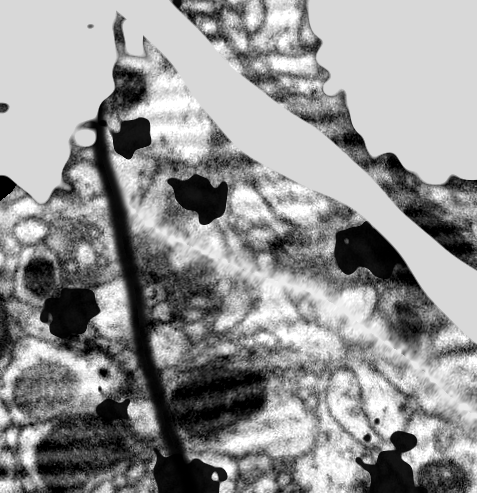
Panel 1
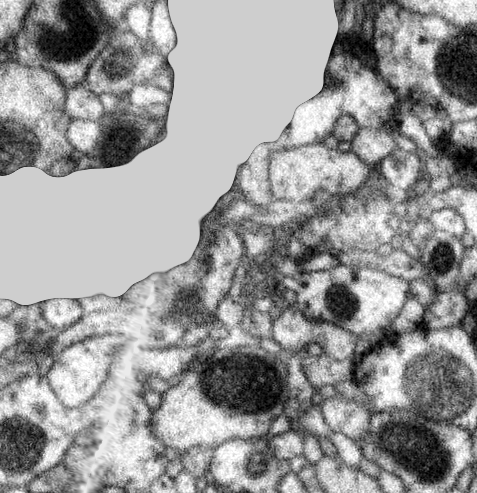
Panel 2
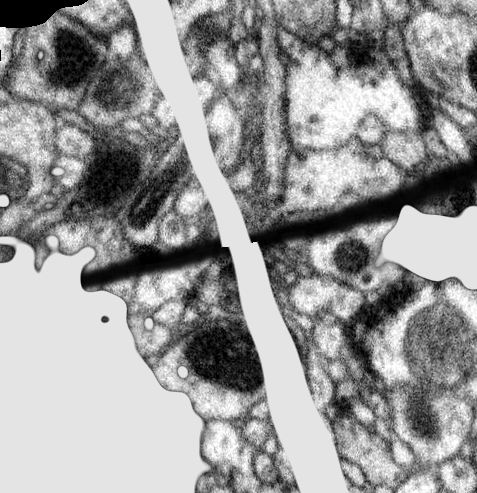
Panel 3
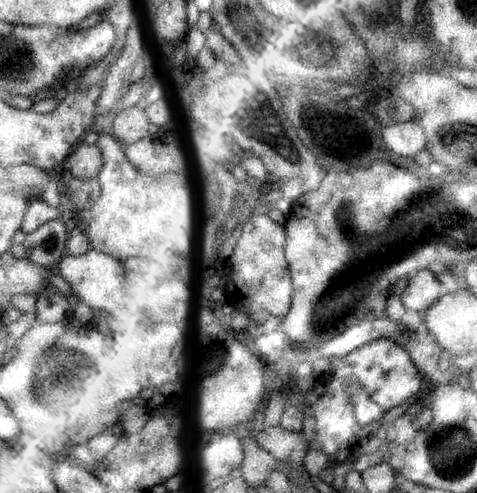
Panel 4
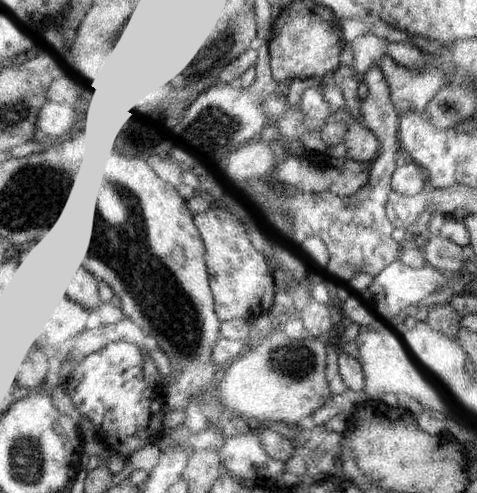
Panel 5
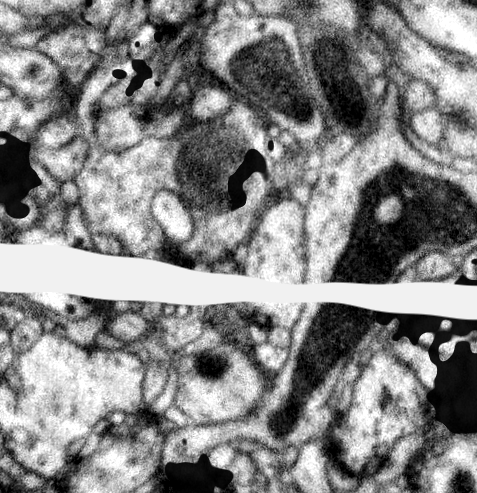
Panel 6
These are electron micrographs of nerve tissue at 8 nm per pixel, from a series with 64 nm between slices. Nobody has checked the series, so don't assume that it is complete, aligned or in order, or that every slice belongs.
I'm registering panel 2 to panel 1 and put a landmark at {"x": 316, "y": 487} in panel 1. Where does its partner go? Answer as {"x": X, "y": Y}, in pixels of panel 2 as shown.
{"x": 143, "y": 480}

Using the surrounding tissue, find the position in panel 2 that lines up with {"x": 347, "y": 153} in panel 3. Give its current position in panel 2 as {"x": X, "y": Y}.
{"x": 320, "y": 146}

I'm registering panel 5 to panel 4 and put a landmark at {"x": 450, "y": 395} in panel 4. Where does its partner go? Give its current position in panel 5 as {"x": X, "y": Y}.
{"x": 35, "y": 401}

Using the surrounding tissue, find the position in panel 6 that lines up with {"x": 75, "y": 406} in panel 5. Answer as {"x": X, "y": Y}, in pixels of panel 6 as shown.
{"x": 420, "y": 428}

